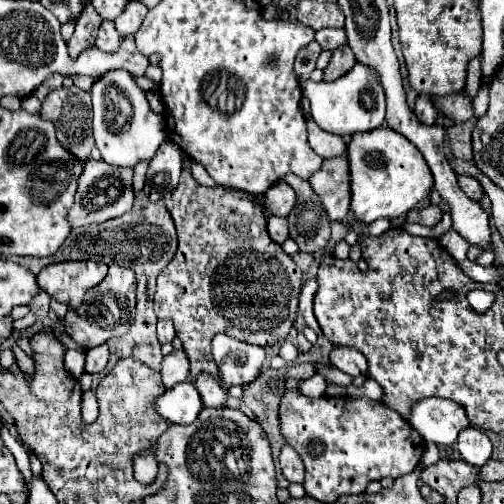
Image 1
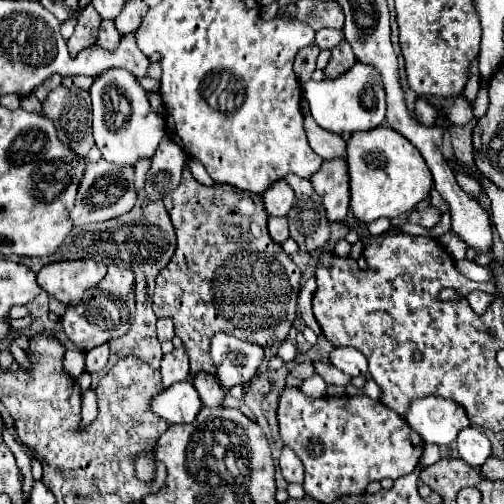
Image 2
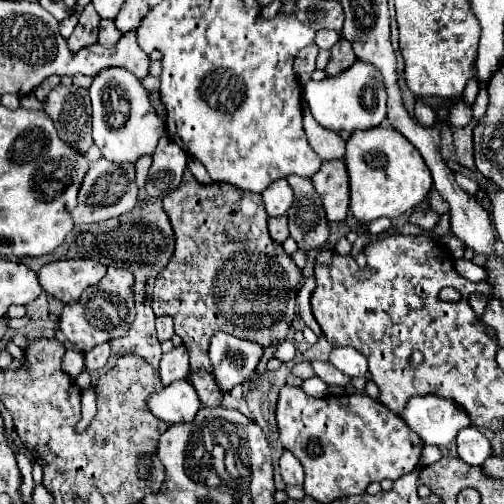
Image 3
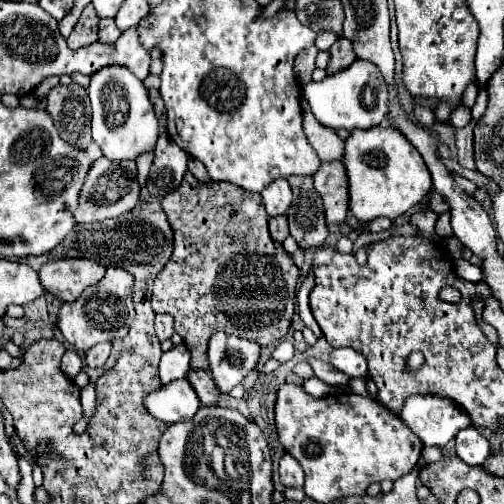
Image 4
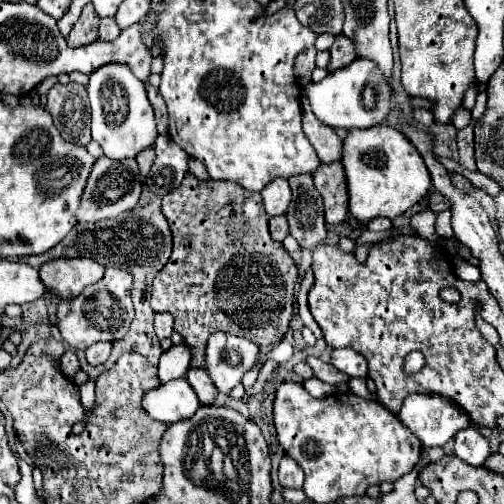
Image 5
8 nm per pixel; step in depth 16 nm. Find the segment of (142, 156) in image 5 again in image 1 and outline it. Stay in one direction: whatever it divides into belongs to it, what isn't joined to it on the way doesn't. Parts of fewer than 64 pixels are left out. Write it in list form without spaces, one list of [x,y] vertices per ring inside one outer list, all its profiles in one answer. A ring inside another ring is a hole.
[[[140,160],[140,162],[134,166],[134,188],[136,188],[136,192],[140,192],[140,190],[144,188],[144,178],[146,178],[148,166],[150,166],[148,160]]]

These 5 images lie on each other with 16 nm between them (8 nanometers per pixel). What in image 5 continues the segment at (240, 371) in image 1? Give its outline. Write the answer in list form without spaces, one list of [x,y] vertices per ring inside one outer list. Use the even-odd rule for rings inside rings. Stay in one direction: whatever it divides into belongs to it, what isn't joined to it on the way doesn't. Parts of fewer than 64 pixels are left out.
[[[216,332],[206,344],[204,370],[208,372],[216,390],[228,394],[236,384],[240,384],[240,376],[244,376],[244,372],[256,364],[258,352],[260,348],[246,338]]]

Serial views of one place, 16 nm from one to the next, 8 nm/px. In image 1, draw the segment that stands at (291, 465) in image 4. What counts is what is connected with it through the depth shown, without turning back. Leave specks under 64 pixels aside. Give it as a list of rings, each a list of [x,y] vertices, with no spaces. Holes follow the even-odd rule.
[[[286,444],[282,446],[280,466],[282,466],[282,474],[284,474],[284,478],[288,482],[296,482],[296,484],[302,484],[304,482],[304,464],[296,456],[296,452],[292,452],[292,448],[288,448]]]

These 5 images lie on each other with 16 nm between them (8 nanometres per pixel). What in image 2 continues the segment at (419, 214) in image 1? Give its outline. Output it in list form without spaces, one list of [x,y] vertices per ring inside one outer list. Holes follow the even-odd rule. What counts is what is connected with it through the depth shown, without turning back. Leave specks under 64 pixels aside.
[[[418,206],[410,216],[408,220],[414,222],[414,224],[420,224],[424,228],[433,228],[441,218],[441,213],[432,206]]]

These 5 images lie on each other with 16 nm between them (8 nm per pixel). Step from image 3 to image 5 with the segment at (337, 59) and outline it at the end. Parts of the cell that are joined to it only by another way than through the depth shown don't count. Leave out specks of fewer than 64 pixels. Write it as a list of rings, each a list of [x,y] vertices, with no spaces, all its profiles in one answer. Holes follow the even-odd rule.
[[[344,34],[336,36],[336,40],[334,40],[332,48],[330,48],[330,56],[332,56],[332,60],[330,60],[328,70],[336,70],[336,68],[340,68],[344,64],[350,64],[356,58],[352,40],[348,36],[344,36]]]

